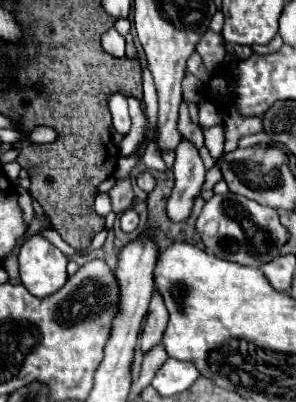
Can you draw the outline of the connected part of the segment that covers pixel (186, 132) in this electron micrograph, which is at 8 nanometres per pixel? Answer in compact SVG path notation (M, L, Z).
M182 101L182 105L180 105L178 129L180 129L182 137L192 139L192 141L198 145L198 149L204 145L204 131L202 131L202 127L200 127L198 123L192 123L192 119L190 119L190 115L188 115L188 105L186 105L184 101Z

